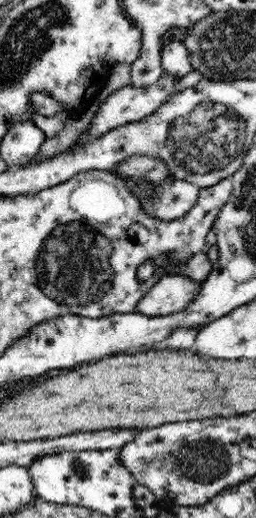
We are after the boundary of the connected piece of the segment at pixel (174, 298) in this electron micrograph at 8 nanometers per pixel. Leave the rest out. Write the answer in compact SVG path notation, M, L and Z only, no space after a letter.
M164 276L134 308L134 312L146 314L146 316L170 316L176 312L182 312L188 304L196 300L196 296L202 292L202 284L198 280L190 280L190 276Z

